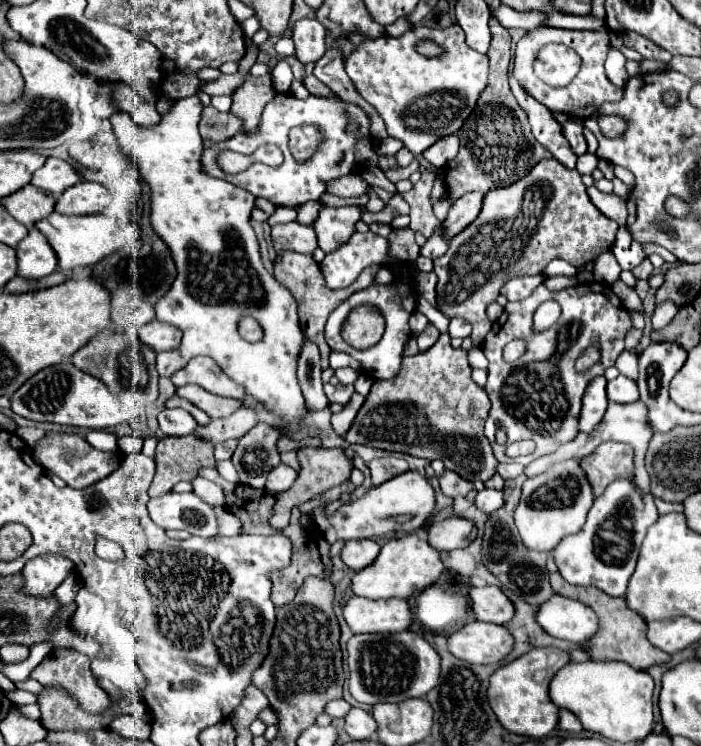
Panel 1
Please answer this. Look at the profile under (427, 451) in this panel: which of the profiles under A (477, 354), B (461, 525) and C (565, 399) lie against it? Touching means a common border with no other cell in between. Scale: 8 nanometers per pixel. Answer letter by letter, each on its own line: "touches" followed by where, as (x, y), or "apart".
A: touches (468, 360)
B: apart
C: touches (483, 426)

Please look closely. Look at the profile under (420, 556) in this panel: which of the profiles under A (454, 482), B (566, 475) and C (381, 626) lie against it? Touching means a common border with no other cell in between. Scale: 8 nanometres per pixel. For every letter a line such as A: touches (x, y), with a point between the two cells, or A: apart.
A: apart
B: apart
C: touches (383, 599)

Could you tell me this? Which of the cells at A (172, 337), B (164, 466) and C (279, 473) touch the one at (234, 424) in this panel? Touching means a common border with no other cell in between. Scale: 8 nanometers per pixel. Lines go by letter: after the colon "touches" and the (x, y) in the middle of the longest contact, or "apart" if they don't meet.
A: apart
B: touches (203, 439)
C: apart

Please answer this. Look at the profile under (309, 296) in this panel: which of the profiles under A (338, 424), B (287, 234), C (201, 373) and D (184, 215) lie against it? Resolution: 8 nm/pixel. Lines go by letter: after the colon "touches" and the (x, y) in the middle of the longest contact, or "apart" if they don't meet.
A: apart
B: touches (295, 251)
C: apart
D: touches (295, 302)

